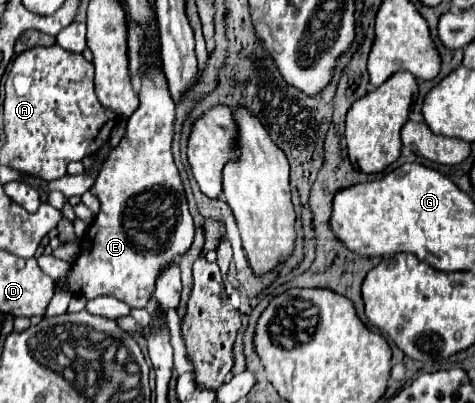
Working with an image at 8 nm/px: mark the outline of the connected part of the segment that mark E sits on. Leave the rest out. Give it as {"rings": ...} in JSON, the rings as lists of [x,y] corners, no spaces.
{"rings":[[[149,36],[143,44],[147,72],[141,76],[139,86],[141,104],[129,116],[125,136],[111,150],[91,186],[91,192],[101,202],[101,210],[81,238],[81,254],[67,274],[67,284],[73,294],[85,298],[113,296],[131,308],[147,306],[157,272],[169,260],[179,260],[191,246],[195,234],[183,184],[171,154],[175,104],[169,94],[159,46]]]}

